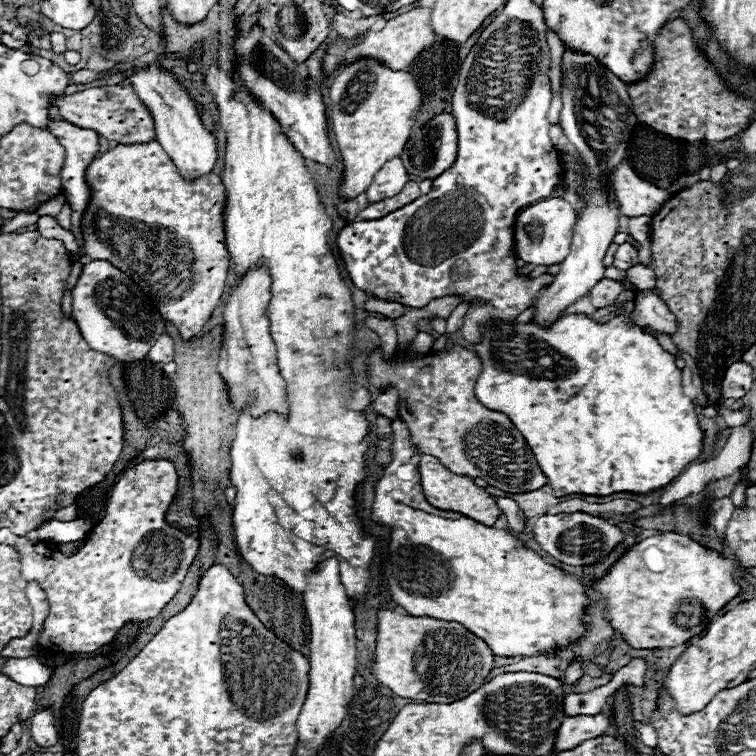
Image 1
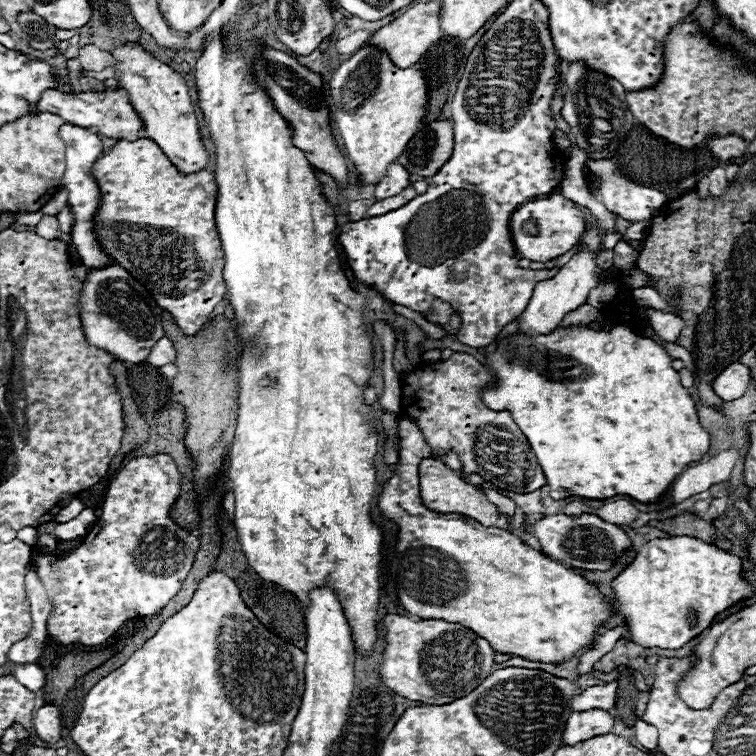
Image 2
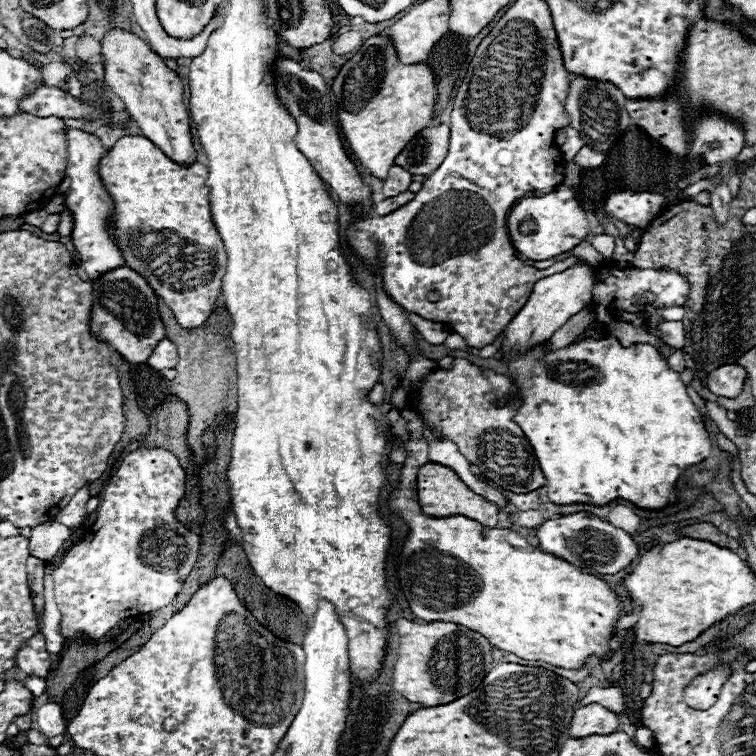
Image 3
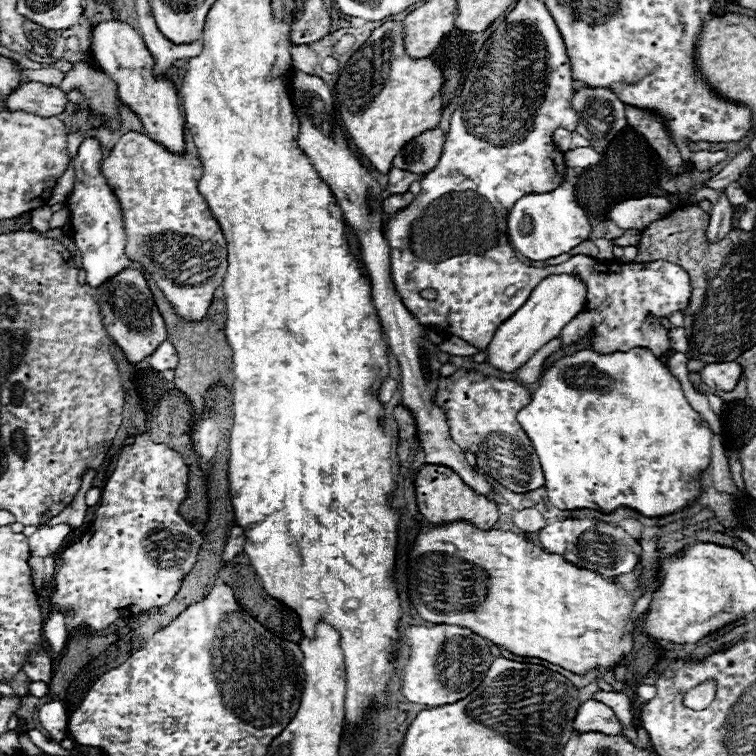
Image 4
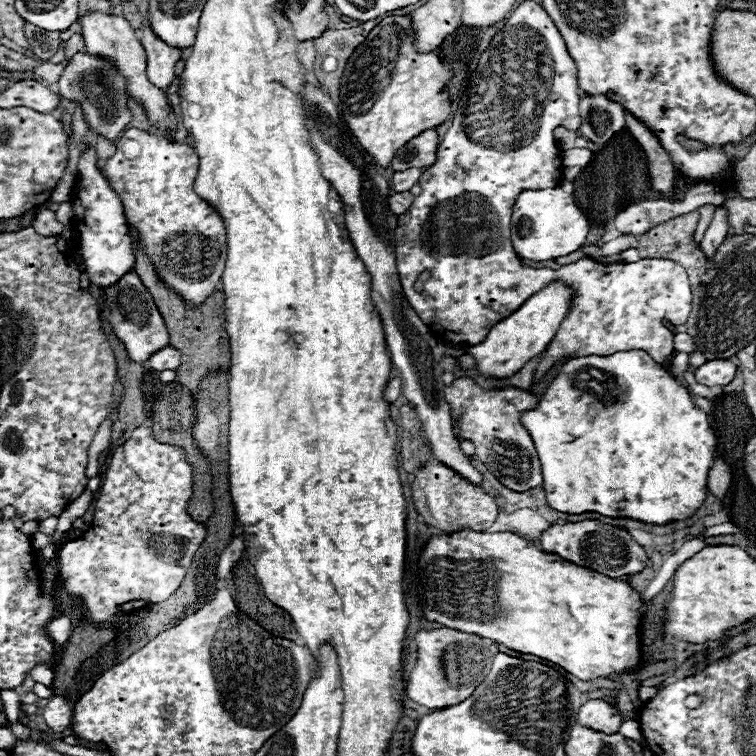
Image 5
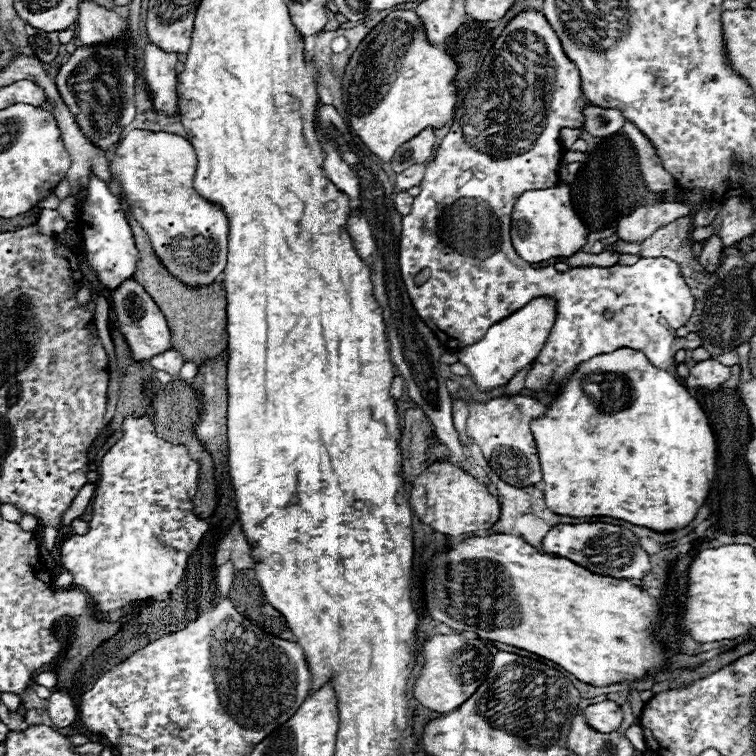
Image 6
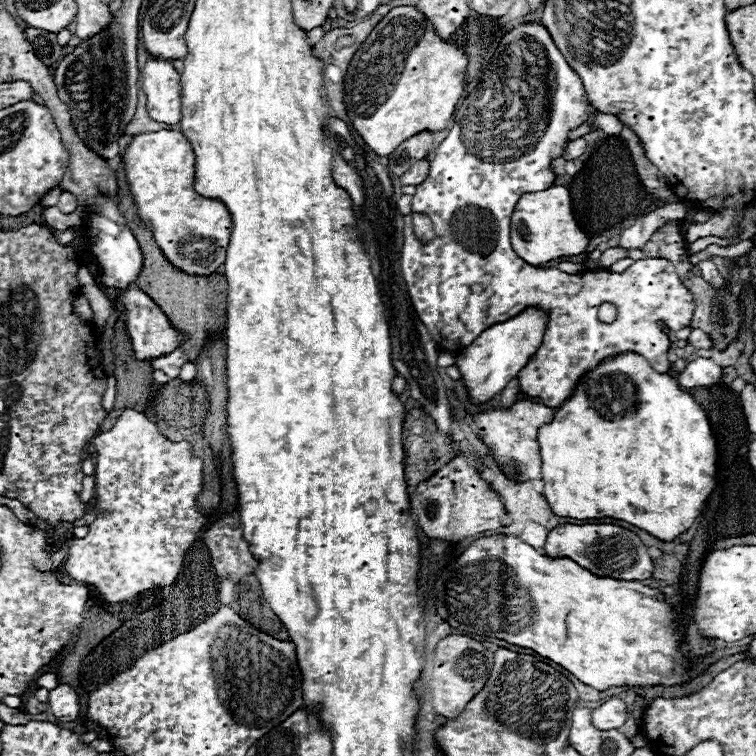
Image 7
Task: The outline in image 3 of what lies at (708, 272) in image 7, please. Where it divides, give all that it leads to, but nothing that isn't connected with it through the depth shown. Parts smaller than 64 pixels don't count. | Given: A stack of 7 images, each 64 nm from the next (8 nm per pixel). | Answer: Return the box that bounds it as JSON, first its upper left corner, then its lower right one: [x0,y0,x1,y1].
[710,174,730,224]

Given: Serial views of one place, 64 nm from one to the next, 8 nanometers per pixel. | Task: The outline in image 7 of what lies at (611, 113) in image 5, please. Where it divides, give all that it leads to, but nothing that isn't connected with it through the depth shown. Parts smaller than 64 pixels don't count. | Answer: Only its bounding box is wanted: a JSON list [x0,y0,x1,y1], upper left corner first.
[592,112,622,136]

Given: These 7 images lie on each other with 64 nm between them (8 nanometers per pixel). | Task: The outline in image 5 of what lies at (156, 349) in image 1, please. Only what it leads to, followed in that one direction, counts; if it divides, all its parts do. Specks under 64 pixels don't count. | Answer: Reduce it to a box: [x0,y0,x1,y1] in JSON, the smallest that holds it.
[146,346,180,370]

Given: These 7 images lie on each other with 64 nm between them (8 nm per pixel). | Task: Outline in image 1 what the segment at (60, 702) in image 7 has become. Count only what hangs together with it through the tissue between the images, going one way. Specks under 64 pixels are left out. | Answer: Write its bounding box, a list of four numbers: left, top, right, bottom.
[28,710,58,748]

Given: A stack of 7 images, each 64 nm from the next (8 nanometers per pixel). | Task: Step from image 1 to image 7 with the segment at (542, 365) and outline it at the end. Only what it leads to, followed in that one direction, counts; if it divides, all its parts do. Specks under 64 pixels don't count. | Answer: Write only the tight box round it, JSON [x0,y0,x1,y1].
[538,352,718,540]

